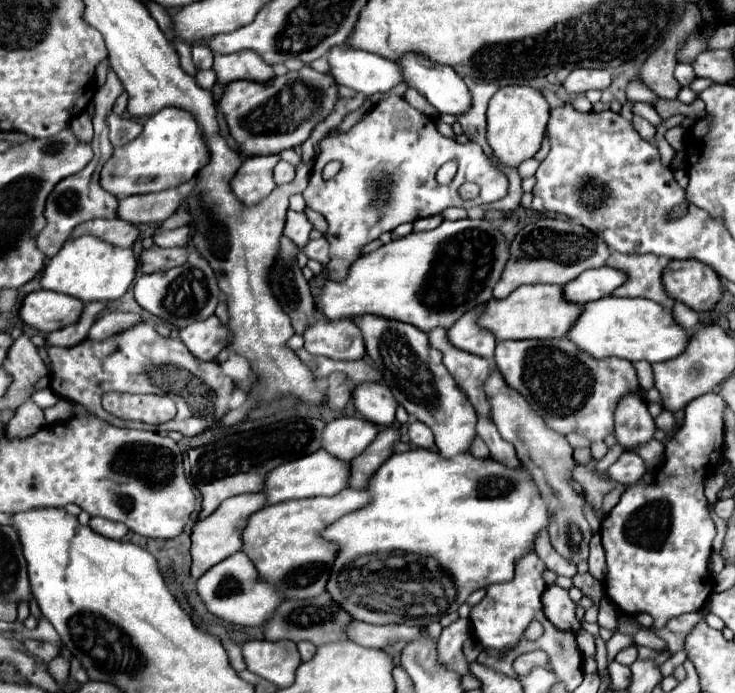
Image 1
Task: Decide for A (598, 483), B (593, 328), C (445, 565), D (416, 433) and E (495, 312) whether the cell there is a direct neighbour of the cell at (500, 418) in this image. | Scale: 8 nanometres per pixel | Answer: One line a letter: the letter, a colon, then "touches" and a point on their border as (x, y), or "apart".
A: touches (572, 472)
B: apart
C: touches (539, 493)
D: apart
E: apart

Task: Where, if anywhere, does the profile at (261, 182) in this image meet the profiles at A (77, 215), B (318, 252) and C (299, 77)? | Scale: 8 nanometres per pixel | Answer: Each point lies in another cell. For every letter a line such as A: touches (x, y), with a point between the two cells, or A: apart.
A: apart
B: apart
C: touches (263, 154)

